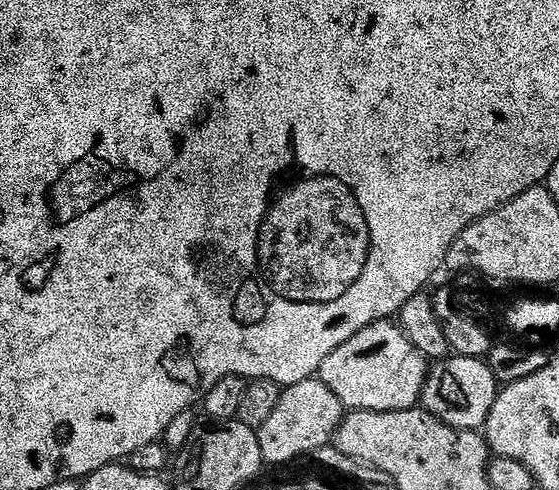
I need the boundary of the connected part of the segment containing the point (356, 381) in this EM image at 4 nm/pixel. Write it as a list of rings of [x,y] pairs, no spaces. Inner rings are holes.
[[[384,319],[375,321],[369,327],[357,331],[357,335],[353,335],[348,341],[341,343],[341,347],[334,349],[325,359],[325,363],[321,363],[317,377],[328,385],[329,390],[337,395],[337,399],[348,410],[401,411],[412,404],[407,392],[410,389],[422,390],[423,385],[427,382],[428,372],[429,360],[427,357],[413,345],[394,320]]]

